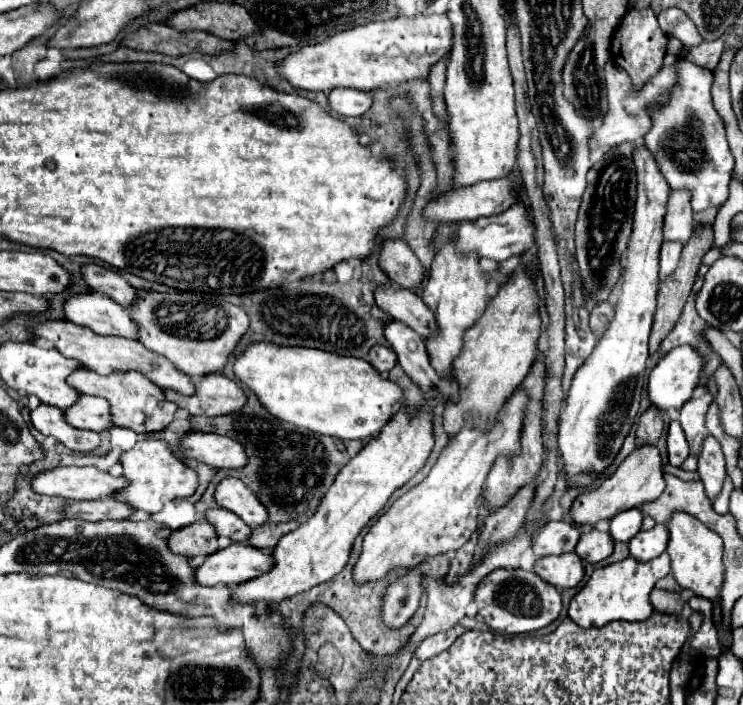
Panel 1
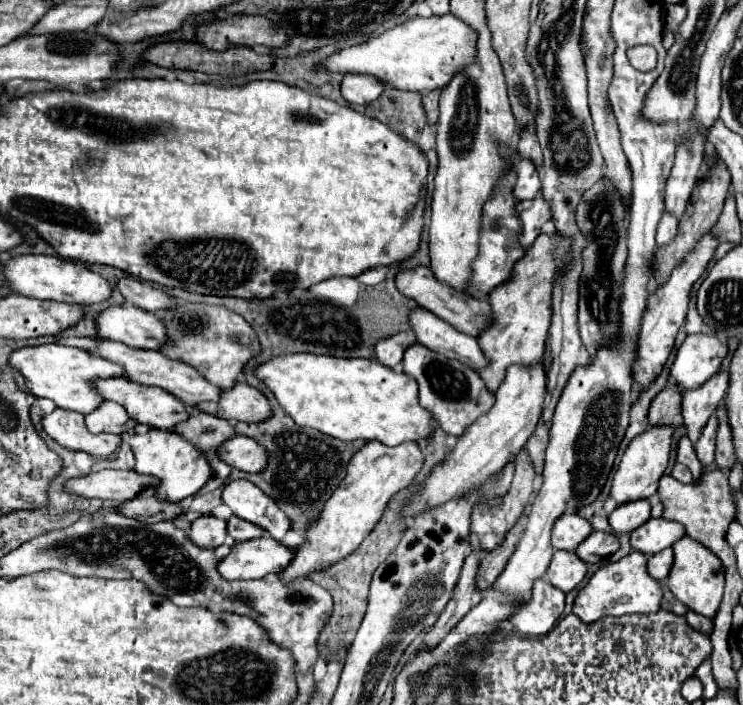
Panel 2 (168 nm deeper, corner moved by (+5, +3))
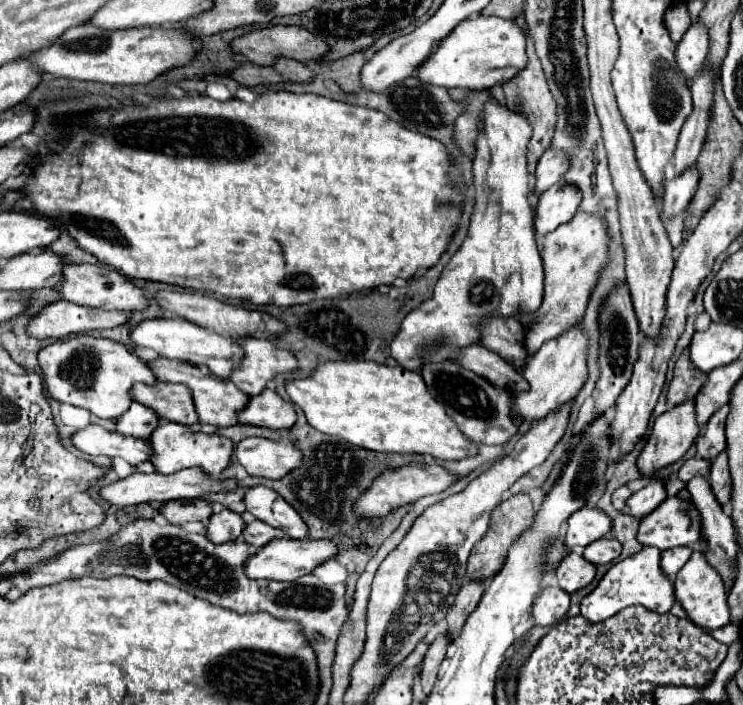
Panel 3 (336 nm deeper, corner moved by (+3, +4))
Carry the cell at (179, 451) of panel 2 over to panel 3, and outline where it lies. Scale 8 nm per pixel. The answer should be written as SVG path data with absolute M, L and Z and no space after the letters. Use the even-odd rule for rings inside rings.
M175 422L159 424L153 430L153 434L149 436L149 444L151 444L151 450L153 450L151 464L155 466L155 472L173 474L173 472L179 472L183 468L201 468L211 478L221 476L221 472L229 464L229 456L231 456L231 450L233 450L233 442L229 438L223 438L223 436L217 436L217 434L191 432L187 426L175 424Z

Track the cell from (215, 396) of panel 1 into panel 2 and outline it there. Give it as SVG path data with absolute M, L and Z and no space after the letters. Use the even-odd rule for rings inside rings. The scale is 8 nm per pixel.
M237 383L231 391L223 391L219 401L201 403L199 409L227 421L247 423L261 423L273 415L267 397L247 383Z

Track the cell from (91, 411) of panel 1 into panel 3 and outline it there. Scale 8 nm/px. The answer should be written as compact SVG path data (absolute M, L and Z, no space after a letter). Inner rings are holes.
M133 402L121 418L115 420L115 432L123 436L135 436L135 438L149 438L149 434L155 430L159 418L151 408L145 408L139 402Z

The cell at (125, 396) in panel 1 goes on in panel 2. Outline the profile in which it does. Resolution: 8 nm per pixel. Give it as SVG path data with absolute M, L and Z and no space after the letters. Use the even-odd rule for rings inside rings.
M103 379L99 383L95 383L95 387L99 387L99 393L115 403L121 403L127 413L131 415L131 419L137 419L137 423L155 427L155 429L171 429L177 423L183 423L185 419L189 419L189 411L185 407L183 401L179 401L175 395L163 391L161 387L143 387L139 383L127 381L127 379Z

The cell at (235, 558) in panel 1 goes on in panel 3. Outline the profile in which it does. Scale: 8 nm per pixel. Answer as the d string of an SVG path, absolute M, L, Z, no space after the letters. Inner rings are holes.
M277 538L265 544L245 562L245 574L249 578L267 578L267 580L297 580L299 576L309 574L317 564L329 560L335 554L335 544L331 540L291 540Z

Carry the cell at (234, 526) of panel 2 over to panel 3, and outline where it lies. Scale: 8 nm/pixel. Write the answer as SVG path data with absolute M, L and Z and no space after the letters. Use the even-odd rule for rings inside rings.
M255 520L255 522L245 524L245 530L243 530L245 542L251 544L251 546L255 546L255 548L261 548L261 546L265 546L269 540L273 540L273 538L283 538L283 536L285 536L283 530L277 530L277 528L269 526L269 524L261 522L261 520Z

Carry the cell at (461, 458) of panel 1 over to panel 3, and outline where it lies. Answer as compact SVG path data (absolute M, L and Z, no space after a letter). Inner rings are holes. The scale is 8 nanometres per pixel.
M573 326L559 338L545 342L519 372L529 382L529 390L515 396L511 418L517 418L519 422L527 420L527 424L533 426L541 418L545 418L545 414L557 410L557 406L573 400L587 380L587 338L577 330L577 326Z

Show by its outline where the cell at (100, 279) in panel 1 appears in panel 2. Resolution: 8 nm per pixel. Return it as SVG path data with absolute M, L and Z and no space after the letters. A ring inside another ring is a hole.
M133 277L119 279L117 289L121 291L121 295L125 297L127 303L143 307L151 313L169 311L175 305L173 299L165 291L161 291L159 287L153 287L151 283L143 283L139 279L133 279Z

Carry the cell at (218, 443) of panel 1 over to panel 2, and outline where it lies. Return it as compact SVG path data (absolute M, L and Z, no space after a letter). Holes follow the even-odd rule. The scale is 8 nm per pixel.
M235 435L231 437L219 451L221 459L239 469L239 471L247 471L247 473L259 473L267 467L269 455L265 451L263 445L255 443L255 439L251 437L243 437L243 435Z

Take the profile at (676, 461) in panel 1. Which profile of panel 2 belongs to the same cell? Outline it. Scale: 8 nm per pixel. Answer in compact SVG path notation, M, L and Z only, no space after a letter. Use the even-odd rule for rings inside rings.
M681 437L679 441L679 447L677 447L677 461L687 465L693 473L693 483L699 483L701 477L703 477L703 465L699 463L697 455L695 455L695 449L691 445L691 441L687 437Z

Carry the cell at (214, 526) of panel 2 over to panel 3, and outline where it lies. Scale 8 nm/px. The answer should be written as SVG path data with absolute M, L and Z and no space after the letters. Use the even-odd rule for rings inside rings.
M223 510L209 518L207 538L215 544L231 542L231 540L237 540L237 536L243 532L243 526L245 526L245 522L241 520L239 514L231 512L231 510Z

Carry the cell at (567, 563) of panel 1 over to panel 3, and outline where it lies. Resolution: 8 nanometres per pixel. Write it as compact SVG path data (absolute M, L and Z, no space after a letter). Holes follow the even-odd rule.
M569 552L557 566L555 570L559 586L573 594L581 588L585 588L593 578L595 578L595 564L587 562L581 554L577 552Z

